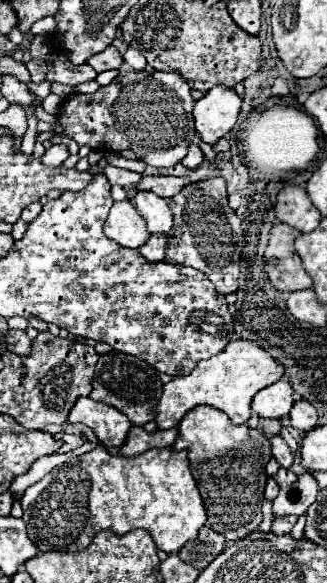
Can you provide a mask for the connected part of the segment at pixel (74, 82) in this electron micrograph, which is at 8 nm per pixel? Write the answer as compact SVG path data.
M54 56L52 62L48 62L48 74L46 80L50 82L60 82L60 84L70 84L70 86L78 86L82 82L92 82L96 80L96 70L92 70L92 66L82 64L82 66L74 66L70 64L70 60L66 56Z

